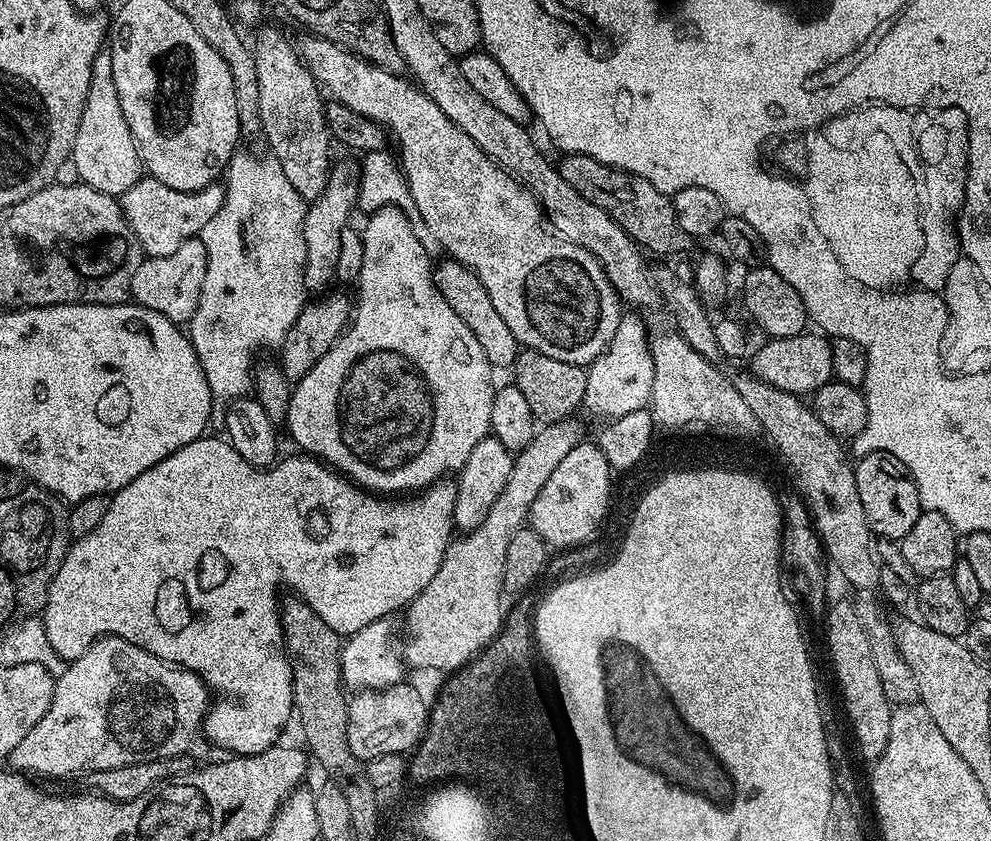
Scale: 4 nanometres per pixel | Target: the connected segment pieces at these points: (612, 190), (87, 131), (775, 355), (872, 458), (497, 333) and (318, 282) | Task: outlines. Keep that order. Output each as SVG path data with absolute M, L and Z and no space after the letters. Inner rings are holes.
M568 154L563 159L558 164L562 178L570 182L570 186L574 186L574 190L578 190L586 202L594 202L594 206L606 210L606 214L610 214L610 218L614 218L614 222L618 222L618 226L622 226L624 233L635 240L641 249L649 248L660 256L676 256L694 244L693 237L678 226L671 199L666 193L650 186L646 178L633 176L623 168L612 168L589 156Z
M101 50L94 58L90 90L86 94L86 106L82 110L82 122L78 122L78 134L74 138L70 158L74 162L74 166L78 166L81 181L89 188L98 190L107 196L117 198L123 196L126 190L130 190L130 186L134 186L142 178L140 151L136 149L134 134L130 134L126 114L122 114L122 102L118 102L118 90L114 87L114 66L112 65L111 51Z
M808 330L798 336L777 336L763 342L765 344L757 350L756 357L755 352L751 357L750 368L751 375L757 376L762 382L795 396L808 398L833 379L832 345L827 335Z
M871 452L855 461L858 498L862 498L862 510L866 510L866 522L877 537L899 541L918 522L921 514L920 499L916 483L908 474L908 467L894 454Z
M444 258L444 261L437 263L432 269L432 281L438 286L442 298L446 298L446 303L450 305L450 310L466 322L466 327L470 329L470 334L478 338L478 346L482 346L482 354L486 354L489 364L493 369L511 369L515 365L516 359L520 357L522 345L518 338L514 338L514 330L506 326L502 314L494 307L494 302L490 302L490 294L486 294L486 286L465 264L460 264L457 260Z
M338 159L331 165L331 171L325 189L319 197L307 205L304 218L304 280L307 291L320 294L328 283L336 280L338 254L342 250L342 234L349 227L353 210L357 207L360 190L361 169L355 160Z

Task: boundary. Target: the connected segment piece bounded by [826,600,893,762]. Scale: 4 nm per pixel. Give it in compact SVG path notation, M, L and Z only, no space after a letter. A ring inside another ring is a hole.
M840 600L827 605L826 634L832 642L833 657L840 677L835 683L844 695L844 708L848 711L848 720L852 723L852 732L860 743L860 752L875 762L886 750L886 742L890 742L890 718L893 705L889 704L886 694L882 694L882 681L878 679L878 669L874 667L874 654L870 654L870 638L865 617L856 613L856 608L848 600Z

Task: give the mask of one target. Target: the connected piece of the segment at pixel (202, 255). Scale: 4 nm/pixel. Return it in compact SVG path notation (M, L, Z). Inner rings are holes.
M197 238L182 242L174 254L149 256L134 270L134 282L130 293L131 299L144 308L154 310L170 322L181 326L187 325L196 310L199 296L207 272L207 250L202 240Z

